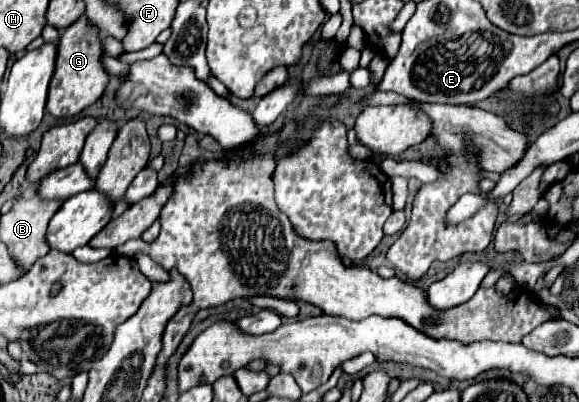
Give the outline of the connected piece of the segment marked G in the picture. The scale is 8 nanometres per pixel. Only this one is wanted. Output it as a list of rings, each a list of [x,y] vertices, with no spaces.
[[[86,16],[78,18],[70,28],[64,30],[58,42],[54,78],[50,82],[50,94],[46,104],[48,114],[52,114],[54,118],[76,116],[78,112],[82,112],[102,96],[108,84],[108,74],[100,64],[100,54],[102,54],[102,46],[100,46],[98,30],[88,22]]]

